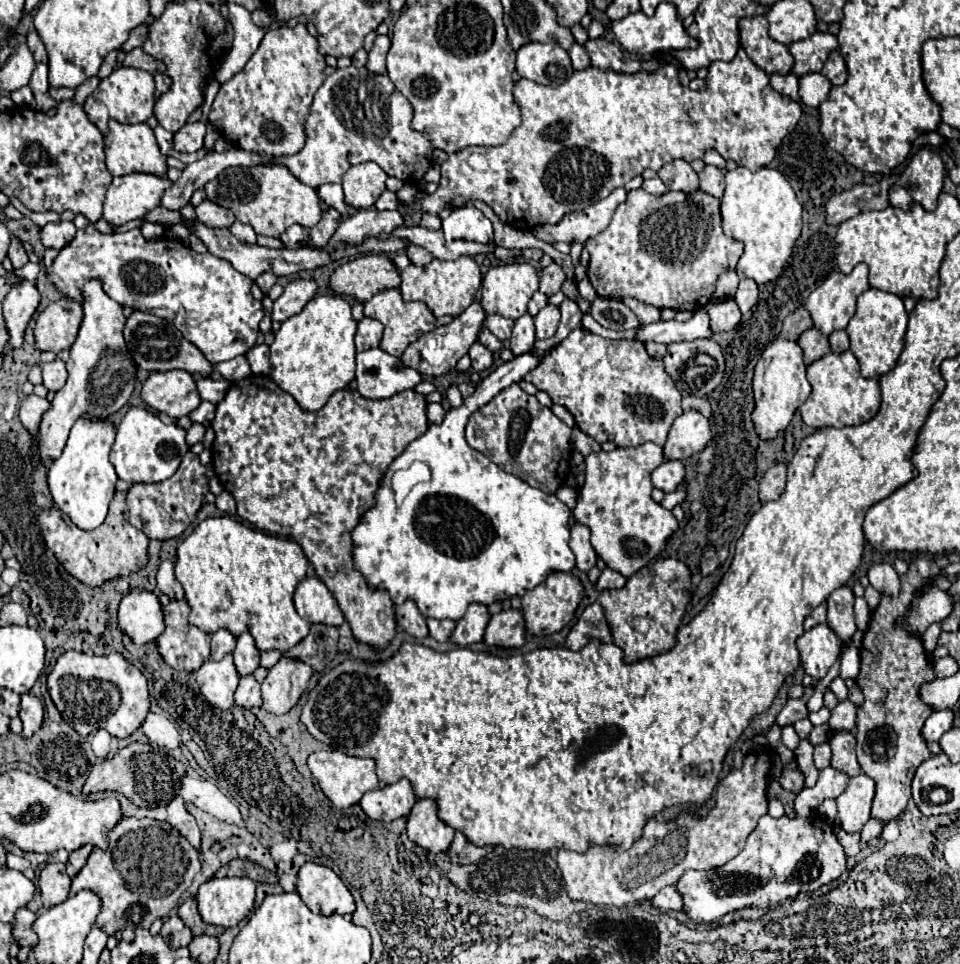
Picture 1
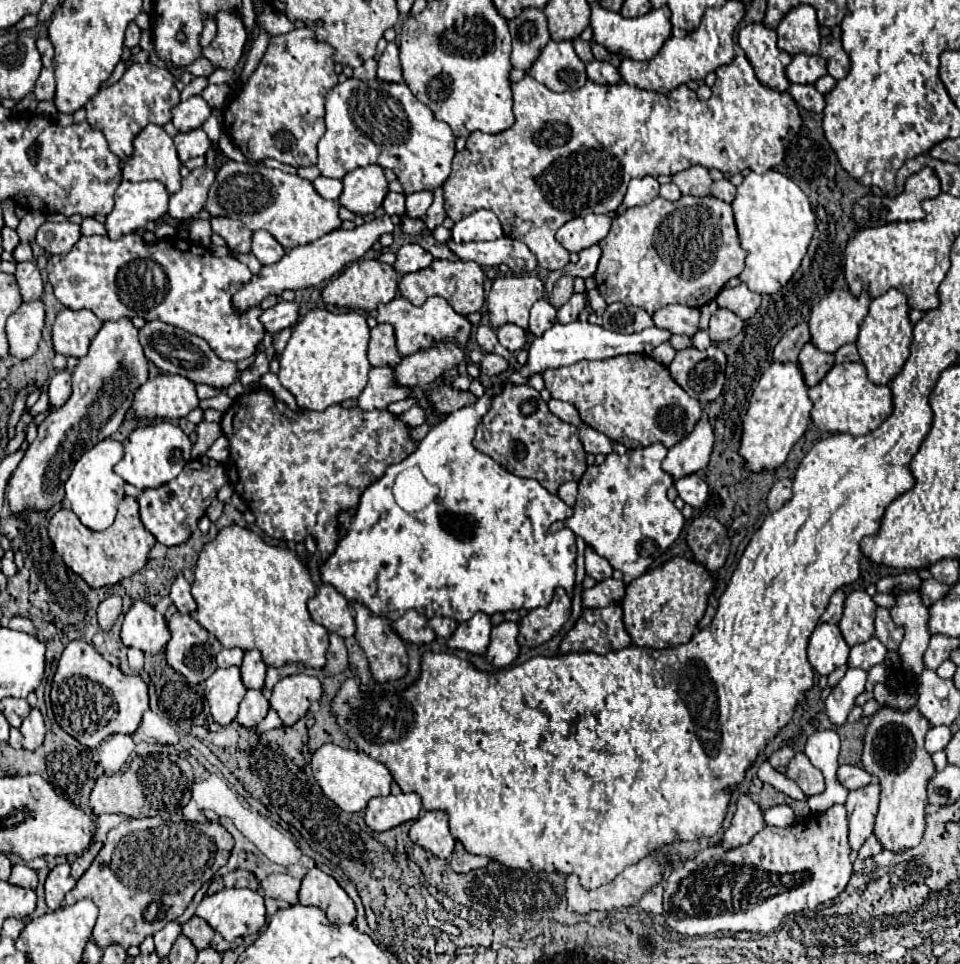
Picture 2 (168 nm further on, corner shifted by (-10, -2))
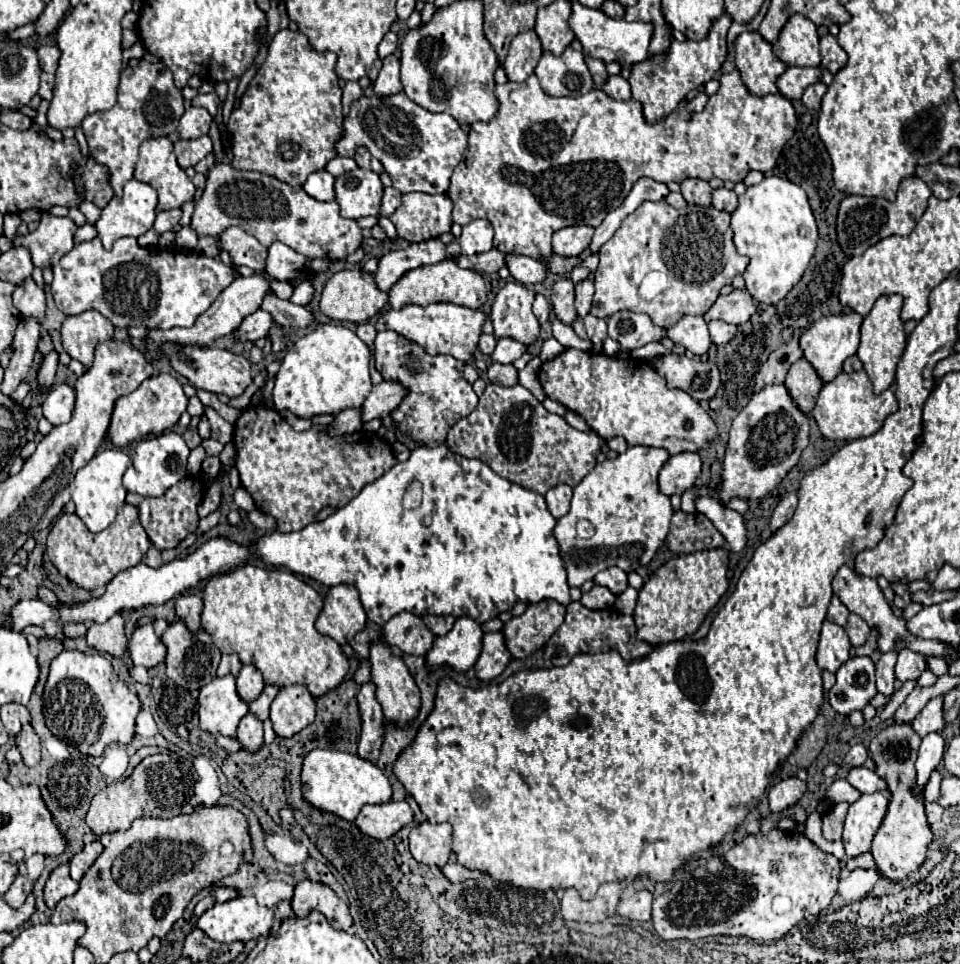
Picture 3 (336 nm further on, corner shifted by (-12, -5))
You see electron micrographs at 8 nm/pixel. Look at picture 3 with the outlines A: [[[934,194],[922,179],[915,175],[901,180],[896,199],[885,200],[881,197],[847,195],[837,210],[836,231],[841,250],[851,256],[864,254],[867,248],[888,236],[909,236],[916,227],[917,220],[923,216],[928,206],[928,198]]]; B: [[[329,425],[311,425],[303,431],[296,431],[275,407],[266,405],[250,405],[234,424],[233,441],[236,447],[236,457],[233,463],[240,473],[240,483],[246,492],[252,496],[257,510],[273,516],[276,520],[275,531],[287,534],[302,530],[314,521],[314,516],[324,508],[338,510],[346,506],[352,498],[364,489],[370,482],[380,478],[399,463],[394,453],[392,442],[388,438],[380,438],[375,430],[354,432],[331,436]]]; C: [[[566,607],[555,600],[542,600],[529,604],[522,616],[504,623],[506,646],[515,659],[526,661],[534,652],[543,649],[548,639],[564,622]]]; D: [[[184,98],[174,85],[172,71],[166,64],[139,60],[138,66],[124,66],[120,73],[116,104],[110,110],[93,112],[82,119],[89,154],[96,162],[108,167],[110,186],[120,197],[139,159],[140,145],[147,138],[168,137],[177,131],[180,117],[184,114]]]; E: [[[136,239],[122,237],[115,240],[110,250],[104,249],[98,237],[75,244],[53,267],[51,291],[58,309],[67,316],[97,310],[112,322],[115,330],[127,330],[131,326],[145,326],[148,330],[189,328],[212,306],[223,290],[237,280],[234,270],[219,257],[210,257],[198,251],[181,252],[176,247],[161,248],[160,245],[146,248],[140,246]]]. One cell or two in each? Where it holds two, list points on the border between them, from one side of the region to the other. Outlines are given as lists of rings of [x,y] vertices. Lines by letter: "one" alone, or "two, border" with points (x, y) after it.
A: one
B: one
C: one
D: one
E: one

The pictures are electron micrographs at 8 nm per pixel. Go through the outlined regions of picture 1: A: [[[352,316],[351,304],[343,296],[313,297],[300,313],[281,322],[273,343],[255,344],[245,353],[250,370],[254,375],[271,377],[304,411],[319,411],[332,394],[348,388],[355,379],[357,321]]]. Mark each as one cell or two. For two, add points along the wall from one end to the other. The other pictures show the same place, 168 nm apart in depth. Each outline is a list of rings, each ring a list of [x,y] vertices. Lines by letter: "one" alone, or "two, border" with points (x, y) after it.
A: two, border (269, 345), (270, 371), (268, 375)

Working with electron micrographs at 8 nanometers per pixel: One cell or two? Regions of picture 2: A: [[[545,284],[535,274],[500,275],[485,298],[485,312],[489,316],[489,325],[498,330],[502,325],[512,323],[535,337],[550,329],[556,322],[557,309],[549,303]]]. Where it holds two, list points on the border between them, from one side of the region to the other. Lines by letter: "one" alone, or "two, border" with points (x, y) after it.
A: two, border (546, 296), (539, 298), (529, 308), (529, 331)

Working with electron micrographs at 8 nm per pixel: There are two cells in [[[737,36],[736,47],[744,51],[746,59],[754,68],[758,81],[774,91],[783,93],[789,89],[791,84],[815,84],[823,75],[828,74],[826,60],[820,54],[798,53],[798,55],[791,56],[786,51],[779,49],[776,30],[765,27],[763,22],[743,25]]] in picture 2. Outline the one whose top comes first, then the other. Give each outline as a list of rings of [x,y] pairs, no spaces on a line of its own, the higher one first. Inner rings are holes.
[[[757,22],[743,25],[737,36],[736,47],[744,51],[758,81],[780,93],[789,89],[791,83],[785,72],[792,56],[779,49],[776,30]]]
[[[798,53],[786,67],[786,77],[791,84],[815,84],[828,74],[826,60],[820,55]]]

